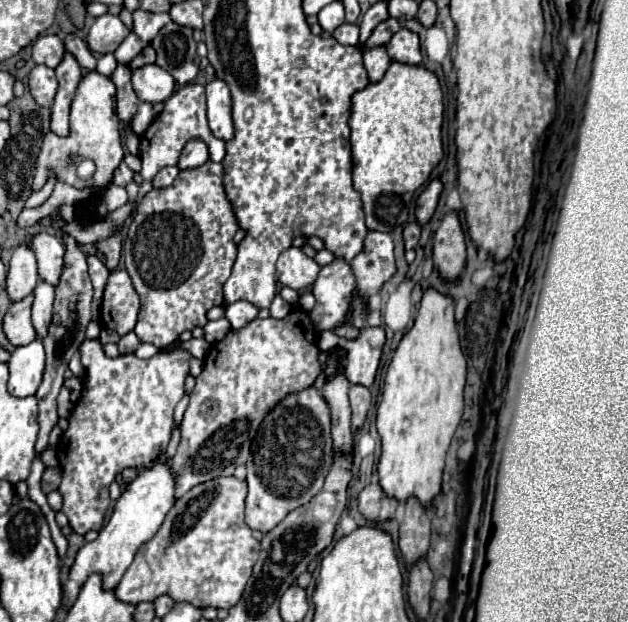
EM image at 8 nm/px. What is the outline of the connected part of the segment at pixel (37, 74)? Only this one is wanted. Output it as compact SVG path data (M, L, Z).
M35 66L29 74L29 90L37 104L41 106L51 106L53 98L57 94L57 80L55 72L47 66Z

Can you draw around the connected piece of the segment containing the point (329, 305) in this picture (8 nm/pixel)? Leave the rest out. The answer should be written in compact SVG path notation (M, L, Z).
M335 258L331 264L321 268L317 280L313 282L315 308L311 310L313 324L319 332L335 330L337 326L347 324L353 290L355 276L345 260Z

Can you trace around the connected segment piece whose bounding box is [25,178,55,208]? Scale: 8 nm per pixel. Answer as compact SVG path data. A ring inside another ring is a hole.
M49 178L49 180L47 180L47 184L45 184L39 192L35 192L35 194L31 194L31 196L29 196L29 200L25 202L25 208L35 208L35 206L41 206L41 204L43 204L43 202L51 196L53 186L55 186L55 178Z

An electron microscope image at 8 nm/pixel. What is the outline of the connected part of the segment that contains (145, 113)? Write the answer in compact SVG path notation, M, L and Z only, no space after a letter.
M141 102L141 104L139 104L137 114L135 114L133 122L131 122L133 132L141 136L141 134L143 134L143 132L149 128L149 124L151 124L151 122L153 122L153 106L151 106L151 104Z

